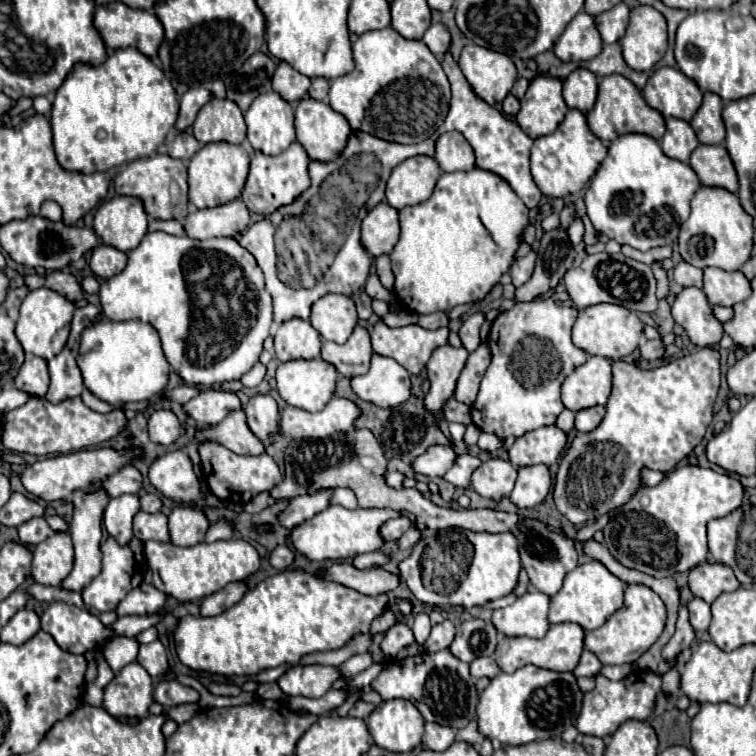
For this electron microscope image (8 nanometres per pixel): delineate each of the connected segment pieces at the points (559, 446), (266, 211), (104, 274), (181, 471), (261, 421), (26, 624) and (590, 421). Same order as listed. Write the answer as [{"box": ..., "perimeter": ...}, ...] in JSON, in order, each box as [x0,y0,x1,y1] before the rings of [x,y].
[{"box":[509,426,567,468],"perimeter":[[[557,426],[537,428],[515,440],[515,444],[509,448],[509,462],[515,468],[535,464],[551,466],[559,460],[565,446],[567,446],[567,434],[561,432],[561,428]]]},{"box":[241,142,311,216],"perimeter":[[[293,142],[279,156],[267,156],[263,152],[255,152],[255,156],[251,160],[251,170],[249,170],[245,188],[241,194],[241,200],[245,202],[249,212],[271,216],[277,208],[295,202],[301,196],[301,192],[305,192],[311,184],[309,172],[307,172],[309,162],[311,160],[299,142]]]},{"box":[91,246,127,278],"perimeter":[[[97,246],[91,254],[91,270],[95,276],[99,278],[111,278],[115,274],[119,274],[127,264],[127,256],[125,252],[117,250],[117,248],[111,248],[111,246]]]},{"box":[149,450,203,506],"perimeter":[[[173,450],[159,456],[149,468],[149,480],[171,500],[203,506],[199,478],[193,472],[193,464],[187,452],[183,450]]]},{"box":[245,394,279,444],"perimeter":[[[257,394],[249,398],[249,404],[245,408],[247,414],[247,424],[251,432],[269,444],[269,434],[277,432],[279,428],[279,408],[277,402],[269,394]]]},{"box":[1,610,39,646],"perimeter":[[[19,610],[1,630],[1,642],[5,644],[13,644],[19,646],[23,642],[27,642],[31,636],[35,636],[39,632],[39,616],[35,614],[35,610]]]},{"box":[575,406,605,432],"perimeter":[[[593,406],[593,408],[579,410],[575,414],[575,428],[579,432],[591,432],[601,424],[603,416],[605,416],[605,406]]]}]

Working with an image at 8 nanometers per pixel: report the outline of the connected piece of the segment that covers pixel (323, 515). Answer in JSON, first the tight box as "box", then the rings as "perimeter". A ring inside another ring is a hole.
{"box":[293,506,400,560],"perimeter":[[[329,506],[299,528],[293,528],[293,544],[297,552],[305,554],[309,560],[345,560],[365,552],[377,552],[385,546],[381,536],[381,526],[392,518],[400,517],[393,510],[375,510],[375,508],[343,508],[343,506]]]}

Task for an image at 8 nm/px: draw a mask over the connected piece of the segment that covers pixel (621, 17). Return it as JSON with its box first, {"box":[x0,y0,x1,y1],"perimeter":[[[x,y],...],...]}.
{"box":[595,2,629,44],"perimeter":[[[621,2],[615,8],[595,16],[595,24],[597,24],[601,40],[605,44],[619,42],[625,36],[625,30],[627,30],[627,24],[629,24],[629,8],[627,8],[627,4]]]}

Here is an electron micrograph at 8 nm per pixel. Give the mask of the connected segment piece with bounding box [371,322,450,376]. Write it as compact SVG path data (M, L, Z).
M383 322L375 324L371 342L375 354L397 360L409 374L421 374L435 348L447 344L449 328L425 330L417 324L405 328L387 328Z

